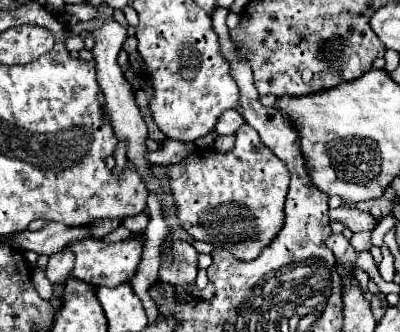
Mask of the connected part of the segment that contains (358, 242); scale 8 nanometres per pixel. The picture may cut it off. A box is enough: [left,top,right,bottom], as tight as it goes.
[350,230,372,252]

